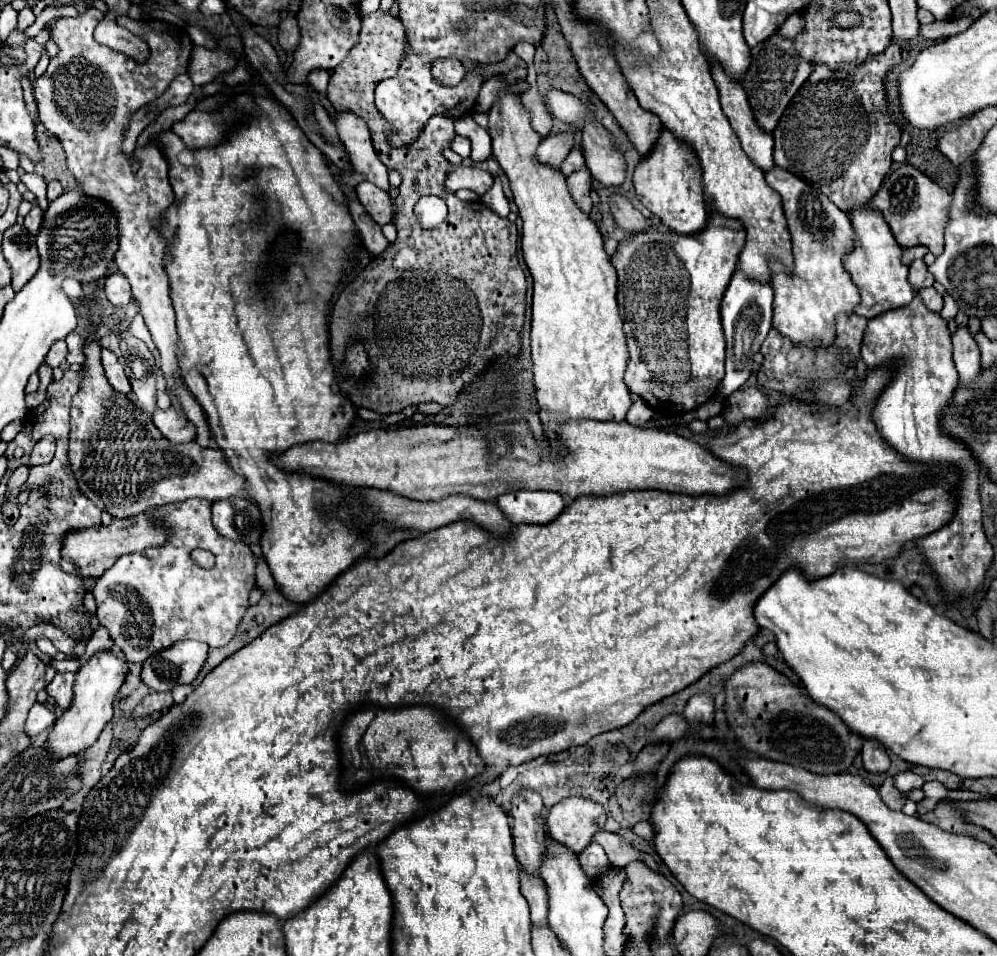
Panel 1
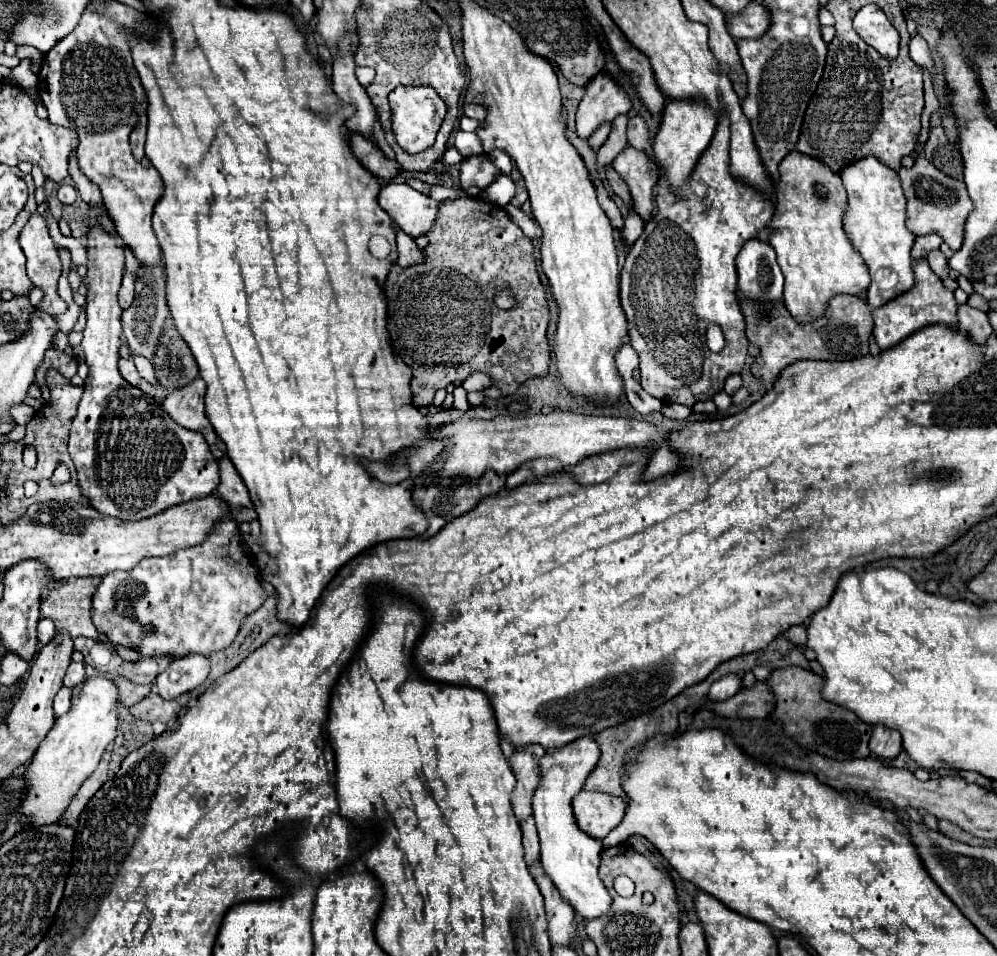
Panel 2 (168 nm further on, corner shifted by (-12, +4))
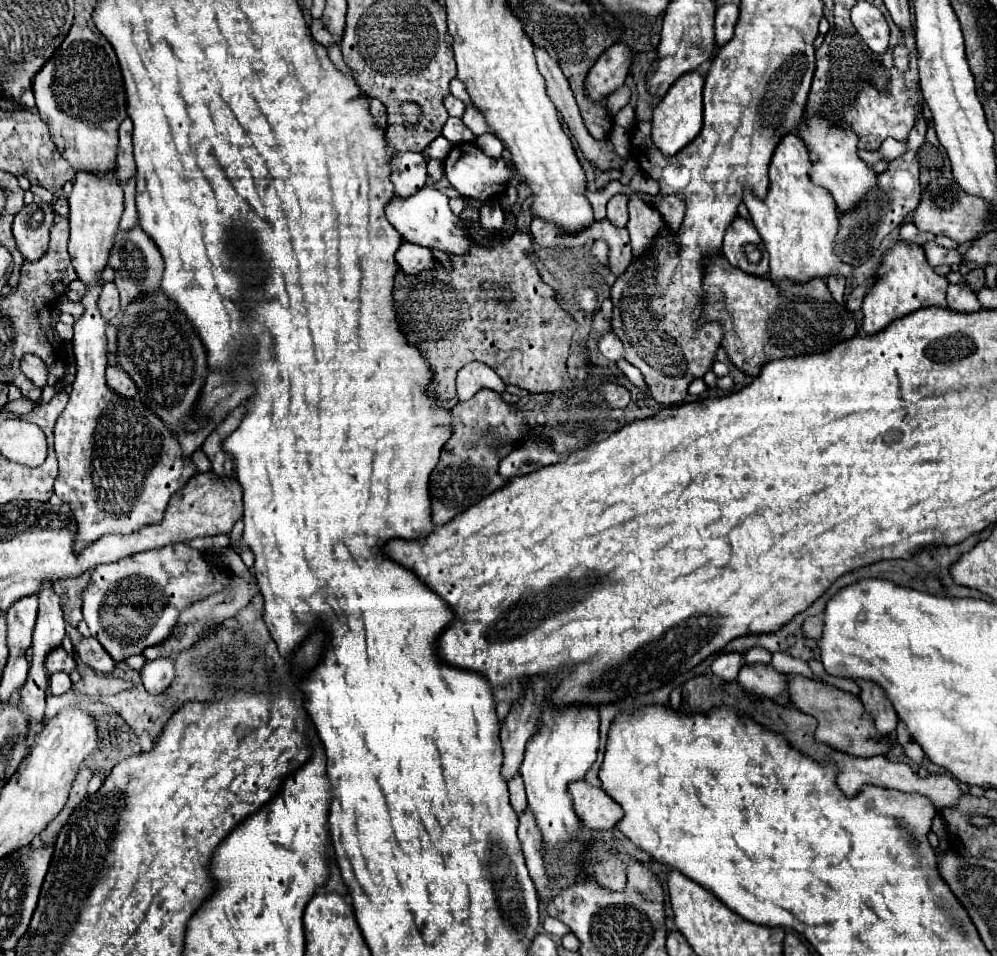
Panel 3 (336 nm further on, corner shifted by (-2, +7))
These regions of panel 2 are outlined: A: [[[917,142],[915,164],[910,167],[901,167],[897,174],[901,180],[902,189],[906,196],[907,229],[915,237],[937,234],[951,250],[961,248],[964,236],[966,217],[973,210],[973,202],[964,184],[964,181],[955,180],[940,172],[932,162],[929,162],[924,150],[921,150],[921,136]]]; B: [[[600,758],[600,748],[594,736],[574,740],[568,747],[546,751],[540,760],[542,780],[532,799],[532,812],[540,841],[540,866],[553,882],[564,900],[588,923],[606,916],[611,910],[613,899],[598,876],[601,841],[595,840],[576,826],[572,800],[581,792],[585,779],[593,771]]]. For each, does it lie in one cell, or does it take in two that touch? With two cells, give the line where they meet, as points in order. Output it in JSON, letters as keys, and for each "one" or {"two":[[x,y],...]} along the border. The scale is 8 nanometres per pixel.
{"A":"one","B":"one"}

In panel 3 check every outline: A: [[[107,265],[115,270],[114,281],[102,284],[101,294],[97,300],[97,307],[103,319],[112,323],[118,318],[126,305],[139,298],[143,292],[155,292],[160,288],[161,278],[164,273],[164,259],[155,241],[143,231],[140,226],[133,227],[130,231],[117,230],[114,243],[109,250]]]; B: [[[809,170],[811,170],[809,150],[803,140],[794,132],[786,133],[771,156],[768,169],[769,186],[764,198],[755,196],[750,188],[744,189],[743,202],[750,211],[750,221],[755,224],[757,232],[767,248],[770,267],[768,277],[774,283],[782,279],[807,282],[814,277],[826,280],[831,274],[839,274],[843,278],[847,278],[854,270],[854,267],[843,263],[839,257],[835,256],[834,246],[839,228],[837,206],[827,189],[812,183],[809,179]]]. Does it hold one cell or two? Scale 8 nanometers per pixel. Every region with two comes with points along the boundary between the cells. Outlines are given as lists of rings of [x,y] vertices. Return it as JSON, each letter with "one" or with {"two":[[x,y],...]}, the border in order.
{"A":{"two":[[114,281],[119,295],[121,310]]},"B":"one"}

